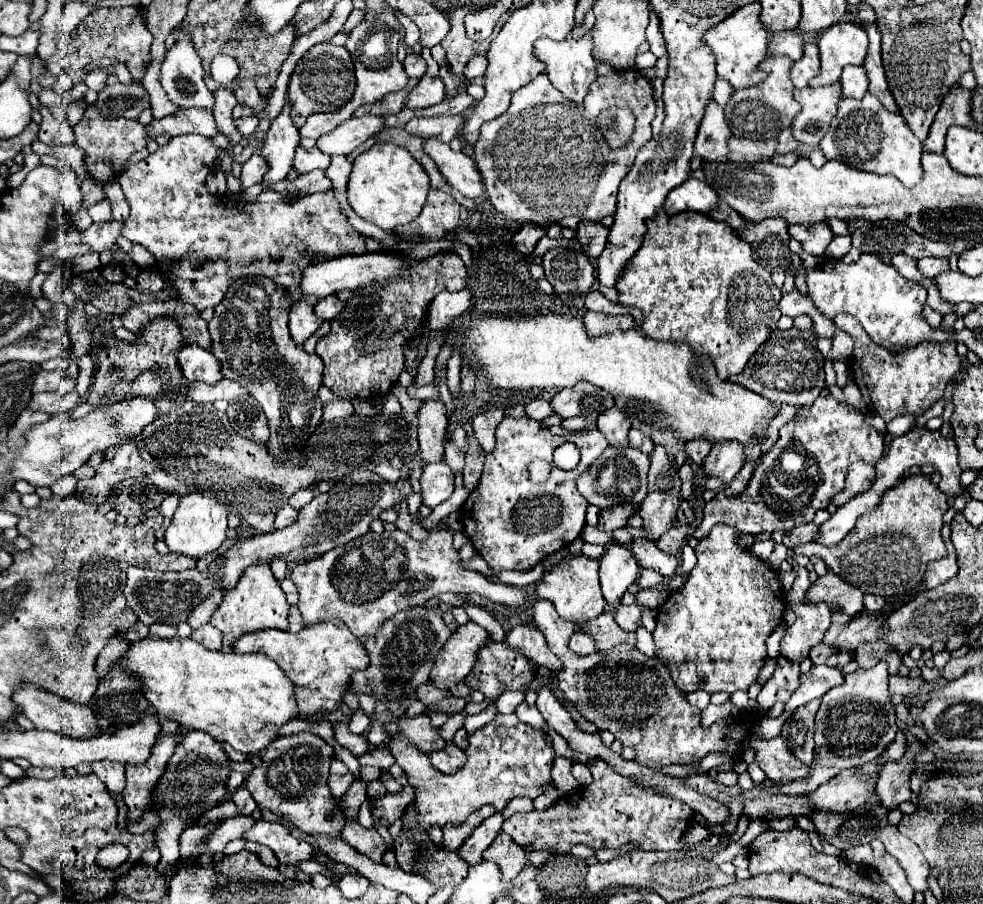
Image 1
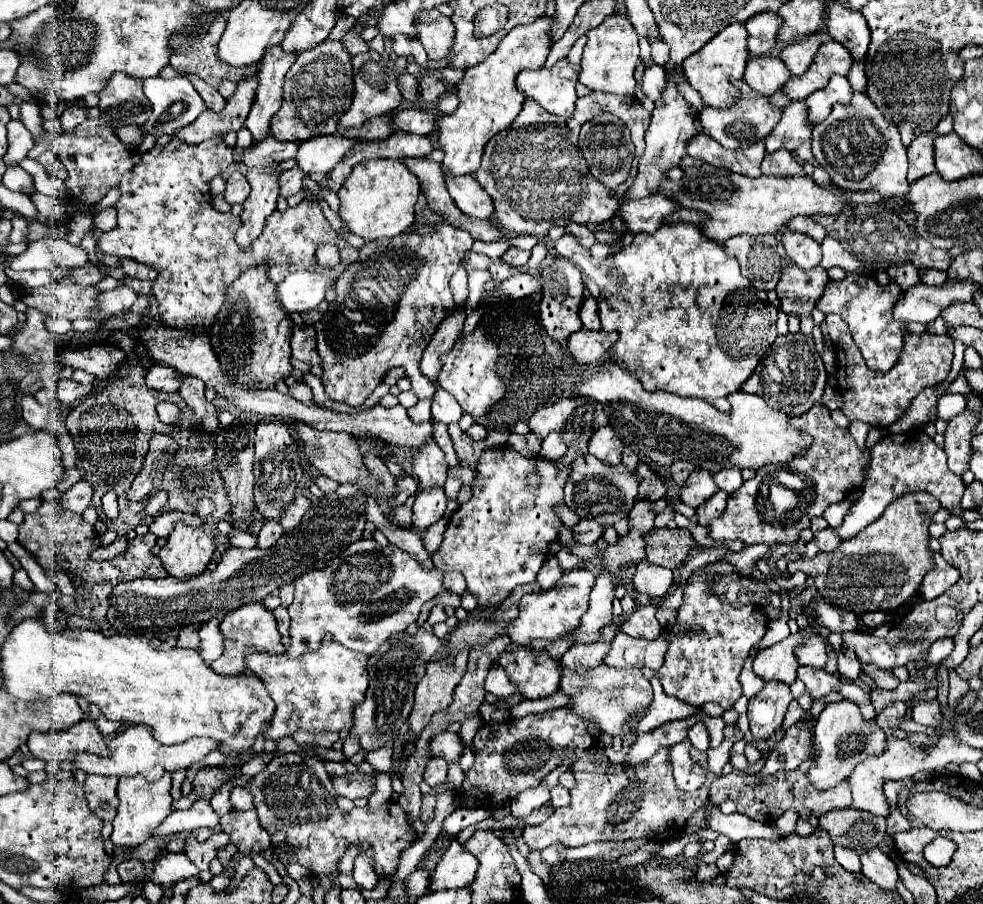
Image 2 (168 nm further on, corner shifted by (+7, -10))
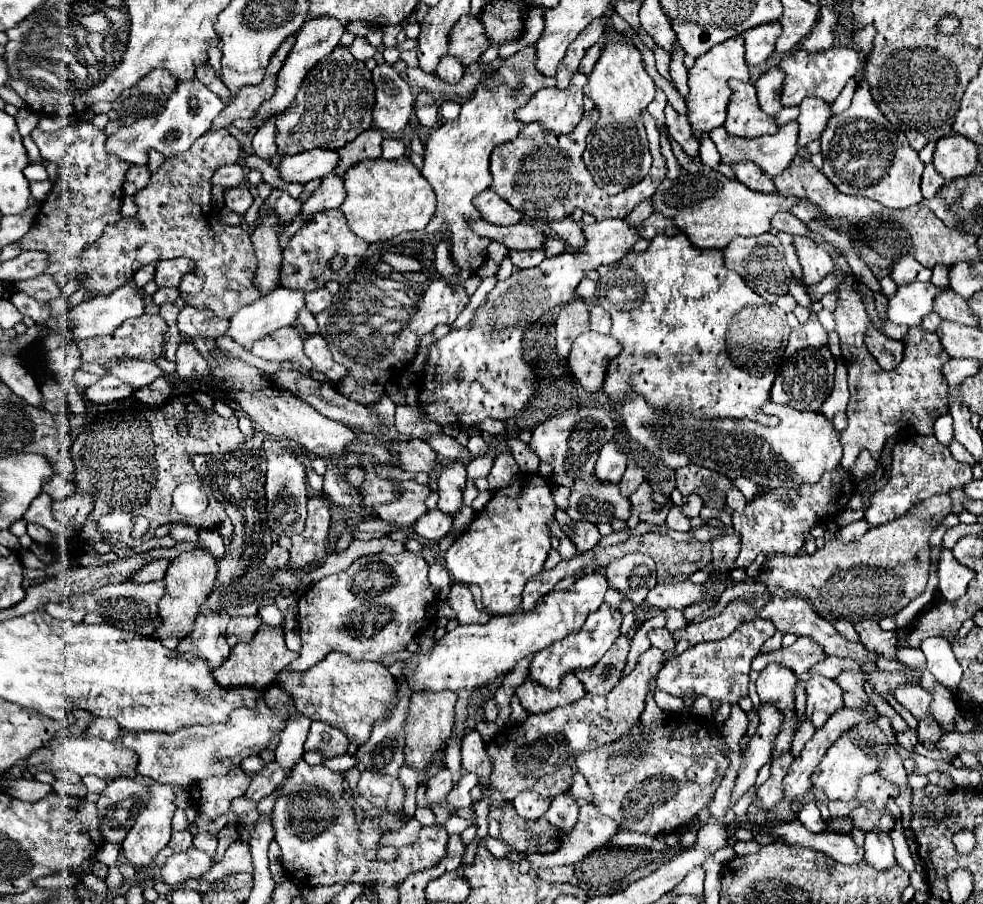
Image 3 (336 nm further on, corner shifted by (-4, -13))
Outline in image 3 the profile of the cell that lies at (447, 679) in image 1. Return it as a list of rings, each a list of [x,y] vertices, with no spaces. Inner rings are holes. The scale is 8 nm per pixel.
[[[450,690],[444,692],[418,692],[410,698],[408,718],[406,718],[406,746],[404,746],[404,764],[416,772],[424,772],[428,764],[434,762],[436,754],[444,748],[446,740],[450,738],[452,724],[454,724],[454,704],[456,694]]]

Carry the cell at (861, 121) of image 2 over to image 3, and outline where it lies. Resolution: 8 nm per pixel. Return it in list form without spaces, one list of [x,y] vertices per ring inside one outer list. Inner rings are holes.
[[[864,80],[858,84],[850,108],[828,120],[820,142],[824,156],[822,172],[842,194],[872,198],[892,210],[904,210],[922,202],[920,176],[924,166],[918,160],[918,152],[914,152],[906,136],[884,118]]]

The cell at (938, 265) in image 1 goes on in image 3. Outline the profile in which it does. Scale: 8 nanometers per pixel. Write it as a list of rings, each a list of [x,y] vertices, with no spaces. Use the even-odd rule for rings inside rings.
[[[934,266],[932,268],[932,278],[930,282],[934,286],[940,286],[940,288],[946,288],[948,286],[948,268],[946,266]]]

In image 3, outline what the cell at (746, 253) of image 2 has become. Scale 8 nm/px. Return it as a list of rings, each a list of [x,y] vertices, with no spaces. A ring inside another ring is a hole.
[[[766,232],[752,238],[734,238],[734,242],[730,242],[730,246],[724,248],[724,264],[736,274],[740,274],[746,286],[750,286],[766,302],[776,302],[776,298],[788,294],[788,282],[792,278],[792,270],[788,268],[784,248],[774,234]]]

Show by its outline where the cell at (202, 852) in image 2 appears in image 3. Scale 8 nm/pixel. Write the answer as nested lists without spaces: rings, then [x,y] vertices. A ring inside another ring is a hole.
[[[190,848],[186,852],[180,852],[180,854],[172,854],[166,864],[160,868],[162,872],[162,880],[170,886],[174,884],[180,884],[188,878],[196,878],[200,874],[204,874],[206,870],[210,870],[212,862],[210,862],[210,856],[196,850],[196,848]]]

